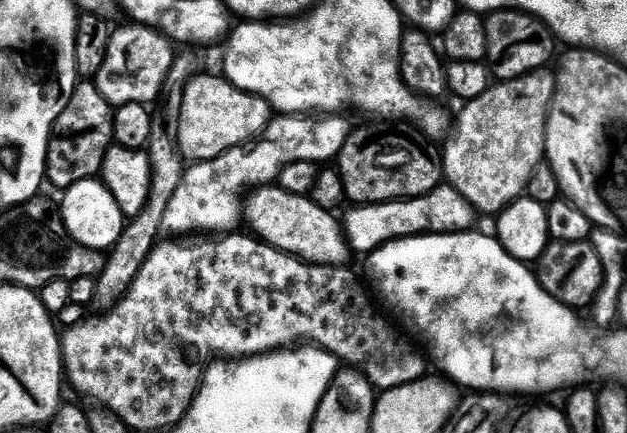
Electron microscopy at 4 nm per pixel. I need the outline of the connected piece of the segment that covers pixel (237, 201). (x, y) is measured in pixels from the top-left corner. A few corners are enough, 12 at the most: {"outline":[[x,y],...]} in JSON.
{"outline":[[223,156],[184,170],[162,234],[225,235],[245,190]]}

